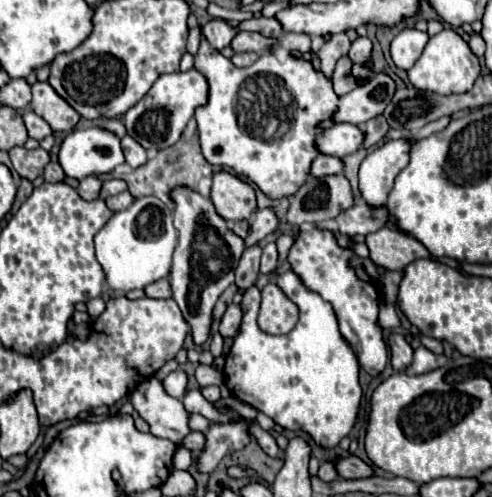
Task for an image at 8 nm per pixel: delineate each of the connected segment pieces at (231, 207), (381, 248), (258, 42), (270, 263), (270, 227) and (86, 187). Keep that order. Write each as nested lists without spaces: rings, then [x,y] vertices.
[[[228,171],[214,173],[210,199],[216,213],[226,221],[250,219],[250,215],[256,211],[256,193],[252,185]]]
[[[380,227],[380,231],[370,233],[366,237],[366,245],[370,251],[370,261],[388,271],[402,271],[408,263],[430,257],[422,243],[390,227]]]
[[[242,31],[234,37],[234,41],[230,43],[230,47],[234,51],[256,51],[256,53],[262,53],[262,51],[268,51],[272,49],[274,45],[278,43],[278,39],[274,37],[264,37],[260,33],[248,33],[248,31]]]
[[[268,243],[262,251],[262,263],[260,263],[260,273],[268,273],[276,267],[276,261],[278,261],[278,251],[276,251],[276,245],[274,243]]]
[[[258,209],[250,219],[250,233],[244,239],[246,245],[256,245],[256,241],[274,233],[278,229],[278,223],[280,223],[280,219],[274,213],[274,209]]]
[[[90,175],[90,177],[86,177],[86,179],[80,181],[80,185],[78,185],[78,195],[80,195],[82,199],[86,199],[86,201],[94,201],[94,199],[98,199],[98,195],[100,195],[100,187],[102,187],[102,181],[100,181],[98,177]]]

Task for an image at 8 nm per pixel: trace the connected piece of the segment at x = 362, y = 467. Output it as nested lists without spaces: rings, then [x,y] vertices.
[[[356,455],[338,457],[334,461],[334,467],[342,479],[364,479],[364,477],[372,475],[372,469],[362,459],[358,459]]]

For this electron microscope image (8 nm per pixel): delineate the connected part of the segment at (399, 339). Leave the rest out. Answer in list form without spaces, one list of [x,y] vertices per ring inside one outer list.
[[[390,335],[388,337],[388,349],[390,349],[390,365],[394,371],[404,371],[412,363],[412,347],[406,343],[402,335]]]

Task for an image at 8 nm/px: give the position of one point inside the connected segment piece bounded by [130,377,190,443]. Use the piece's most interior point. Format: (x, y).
(167, 418)

